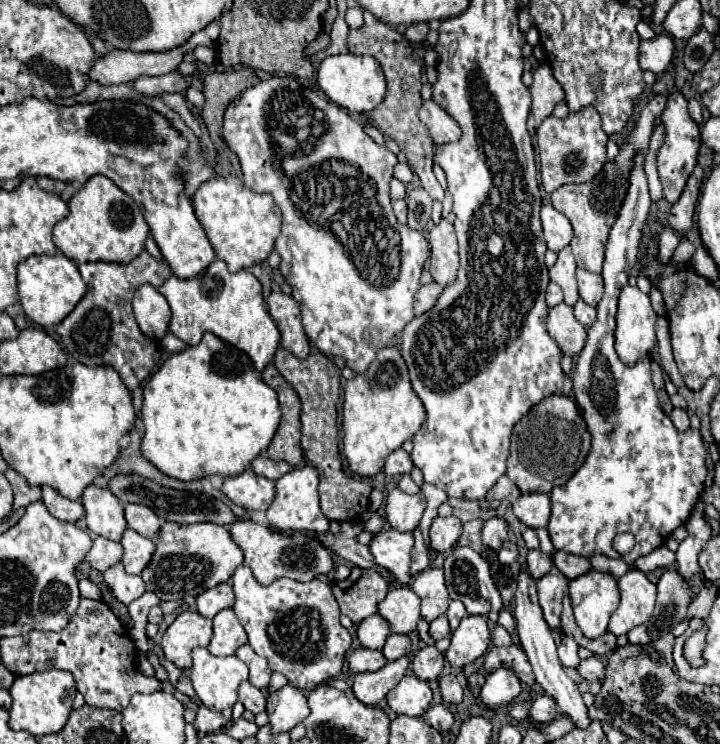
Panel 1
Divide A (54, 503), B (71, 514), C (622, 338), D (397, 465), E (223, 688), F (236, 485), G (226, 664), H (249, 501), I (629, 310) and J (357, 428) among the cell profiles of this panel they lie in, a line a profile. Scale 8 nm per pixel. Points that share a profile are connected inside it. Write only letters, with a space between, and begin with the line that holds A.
A B
C I
D
E G
F H
J

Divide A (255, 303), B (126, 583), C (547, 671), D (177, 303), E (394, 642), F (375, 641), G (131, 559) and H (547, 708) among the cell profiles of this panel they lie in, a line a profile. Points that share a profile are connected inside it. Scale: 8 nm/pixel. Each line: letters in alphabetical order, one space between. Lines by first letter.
A D
B
C
E
F
G
H

